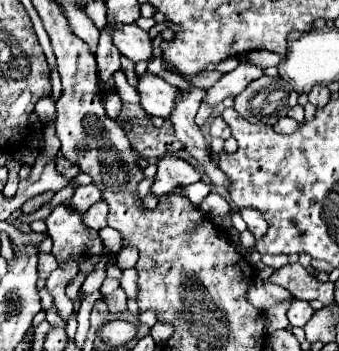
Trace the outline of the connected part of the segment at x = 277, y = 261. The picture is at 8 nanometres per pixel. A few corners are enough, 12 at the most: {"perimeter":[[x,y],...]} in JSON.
{"perimeter":[[263,255],[261,263],[279,269],[287,265],[289,255]]}

